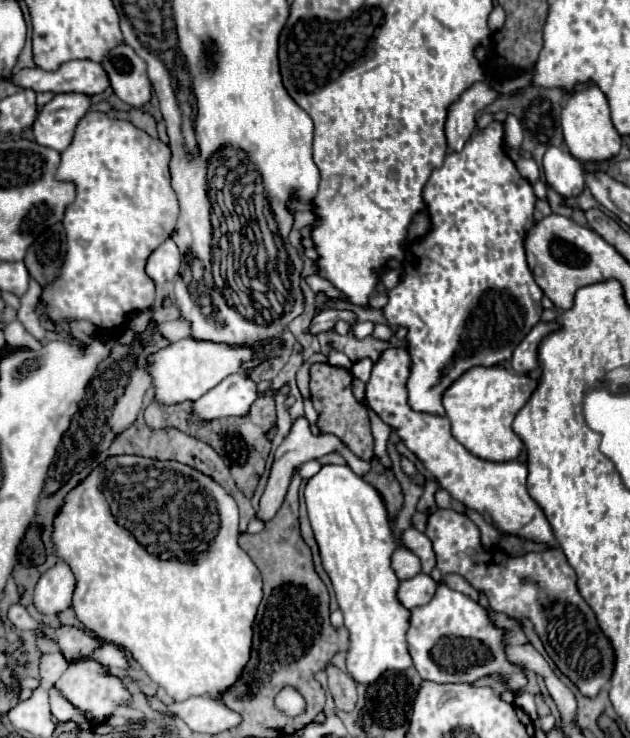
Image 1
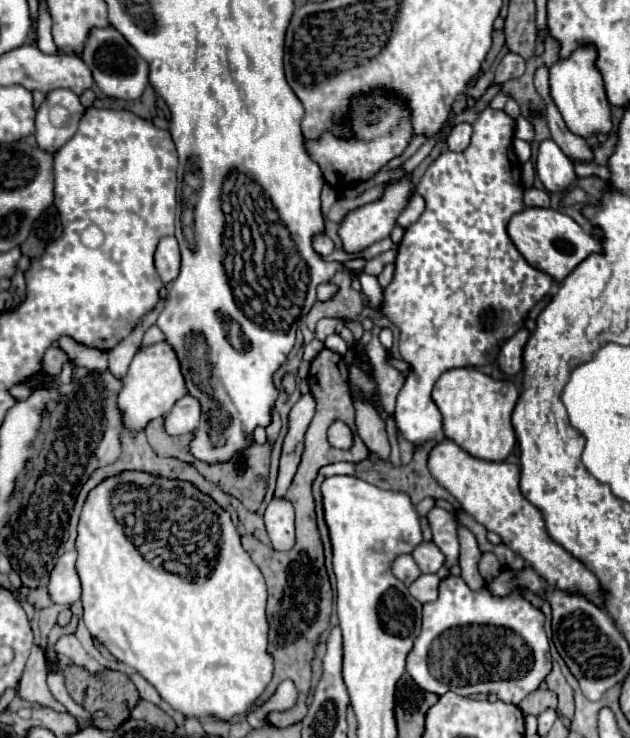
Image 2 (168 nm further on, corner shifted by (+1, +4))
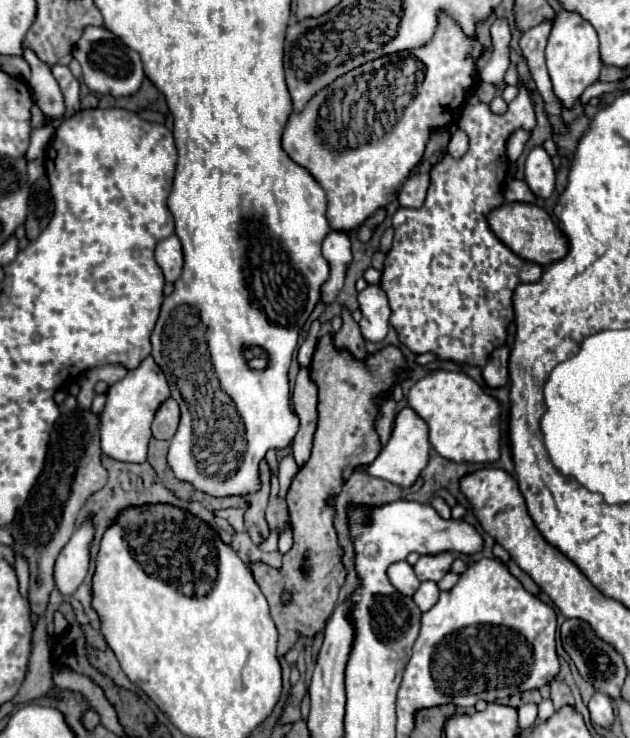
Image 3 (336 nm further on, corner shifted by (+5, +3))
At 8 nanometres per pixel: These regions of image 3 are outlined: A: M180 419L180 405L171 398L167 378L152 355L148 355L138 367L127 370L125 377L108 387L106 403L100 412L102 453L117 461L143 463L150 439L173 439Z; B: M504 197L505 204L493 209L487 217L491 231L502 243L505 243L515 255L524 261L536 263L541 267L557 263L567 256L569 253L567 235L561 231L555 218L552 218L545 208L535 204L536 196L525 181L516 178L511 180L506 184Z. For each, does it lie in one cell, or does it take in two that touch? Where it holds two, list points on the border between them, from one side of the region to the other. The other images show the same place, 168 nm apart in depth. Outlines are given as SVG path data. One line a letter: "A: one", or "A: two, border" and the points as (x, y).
A: two, border (170, 398), (154, 413), (150, 427), (152, 437)
B: two, border (506, 202), (519, 201), (534, 204)

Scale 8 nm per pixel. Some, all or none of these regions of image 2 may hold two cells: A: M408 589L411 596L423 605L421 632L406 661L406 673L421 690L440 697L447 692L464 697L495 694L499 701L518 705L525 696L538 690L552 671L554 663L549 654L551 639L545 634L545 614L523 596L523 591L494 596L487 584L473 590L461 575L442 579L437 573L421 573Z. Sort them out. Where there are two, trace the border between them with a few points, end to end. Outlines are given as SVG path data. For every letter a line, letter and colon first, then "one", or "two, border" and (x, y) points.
A: two, border (441, 578), (436, 598), (423, 605)

